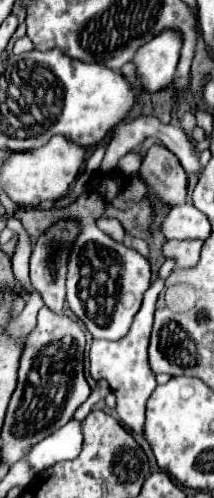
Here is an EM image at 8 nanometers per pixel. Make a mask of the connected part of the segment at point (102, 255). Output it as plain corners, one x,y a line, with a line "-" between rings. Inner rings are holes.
92,221
80,223
80,233
70,249
66,301
70,309
84,321
94,339
116,341
124,337
134,315
142,305
142,295
150,287
150,263
100,231

